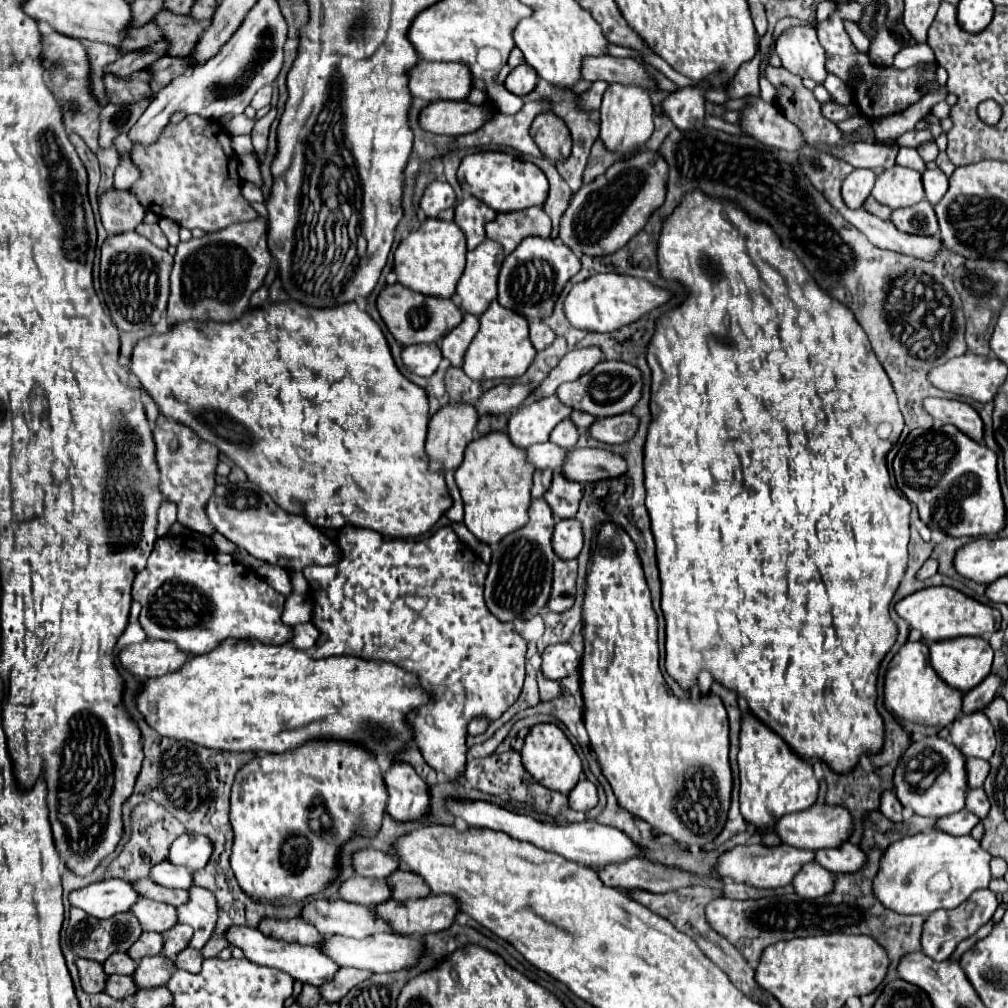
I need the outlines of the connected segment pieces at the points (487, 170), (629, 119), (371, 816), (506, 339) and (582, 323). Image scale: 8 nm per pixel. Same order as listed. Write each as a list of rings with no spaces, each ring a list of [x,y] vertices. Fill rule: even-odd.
[[[474,152],[466,154],[458,168],[458,182],[464,192],[480,198],[496,212],[514,212],[530,206],[542,206],[548,196],[548,180],[532,162],[518,160],[506,152]]]
[[[608,84],[608,90],[602,98],[602,124],[600,124],[600,140],[608,150],[628,154],[642,146],[654,132],[654,108],[648,96],[648,90],[638,84]]]
[[[310,740],[304,742],[302,746],[294,750],[286,750],[284,754],[264,754],[264,756],[254,756],[248,764],[244,764],[232,784],[232,796],[230,796],[230,822],[234,828],[234,846],[232,846],[232,856],[230,864],[232,870],[240,882],[240,886],[246,890],[246,894],[256,900],[256,902],[272,902],[272,904],[288,904],[296,900],[304,900],[308,896],[318,894],[324,890],[336,876],[336,854],[340,846],[350,840],[354,834],[364,834],[364,836],[374,836],[380,828],[384,810],[386,810],[386,800],[388,800],[388,790],[386,784],[382,782],[382,772],[376,762],[376,756],[368,752],[364,746],[356,746],[354,742],[346,740]]]
[[[496,300],[488,306],[488,310],[480,316],[480,330],[464,356],[462,370],[474,380],[486,378],[518,378],[522,376],[528,366],[532,364],[536,350],[530,342],[528,334],[528,320],[514,310],[500,306]]]
[[[594,274],[584,282],[572,286],[564,300],[564,316],[574,328],[586,332],[614,332],[626,324],[636,322],[640,316],[662,306],[670,294],[644,282],[642,278],[620,276],[620,274]]]

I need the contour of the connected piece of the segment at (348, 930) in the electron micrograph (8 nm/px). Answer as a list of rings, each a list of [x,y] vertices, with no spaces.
[[[312,900],[302,908],[300,918],[316,926],[316,930],[326,936],[342,934],[350,938],[364,938],[388,930],[384,922],[374,918],[372,908],[344,900]]]

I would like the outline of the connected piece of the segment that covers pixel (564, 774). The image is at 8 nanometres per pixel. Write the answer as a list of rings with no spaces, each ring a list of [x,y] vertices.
[[[536,724],[530,734],[524,740],[524,748],[520,750],[524,768],[546,788],[568,794],[582,774],[582,762],[572,746],[572,742],[566,738],[566,734],[556,724]]]

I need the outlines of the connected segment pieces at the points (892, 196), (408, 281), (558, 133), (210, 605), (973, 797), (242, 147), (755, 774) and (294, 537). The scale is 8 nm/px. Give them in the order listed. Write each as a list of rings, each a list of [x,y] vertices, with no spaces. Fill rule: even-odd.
[[[894,166],[890,170],[884,170],[872,188],[872,196],[880,202],[890,206],[892,210],[912,206],[914,202],[924,200],[922,190],[922,178],[920,172],[906,168],[906,166]]]
[[[428,218],[416,232],[410,232],[394,252],[394,272],[398,284],[436,298],[452,298],[456,282],[464,272],[466,238],[454,222]]]
[[[554,112],[540,114],[534,120],[530,134],[546,160],[558,164],[570,156],[570,150],[572,150],[570,132]]]
[[[164,536],[156,540],[146,568],[134,580],[132,600],[142,604],[140,624],[148,638],[174,642],[186,654],[206,654],[224,638],[258,640],[262,644],[286,644],[292,638],[290,626],[284,626],[280,620],[280,594],[244,564],[240,564],[240,574],[236,562],[220,566],[214,560],[214,552],[192,536]]]
[[[982,788],[968,790],[968,794],[966,794],[966,808],[968,808],[968,812],[976,814],[980,820],[988,814],[990,802],[988,802],[988,798],[986,798],[986,794],[984,794]]]
[[[234,136],[232,138],[232,148],[236,150],[238,156],[244,156],[244,154],[252,154],[254,152],[254,146],[250,142],[250,136]]]
[[[750,710],[742,712],[742,728],[740,728],[740,752],[738,752],[738,768],[740,768],[740,812],[746,822],[752,822],[756,828],[766,828],[762,842],[768,846],[780,844],[780,840],[772,834],[772,822],[788,812],[800,812],[810,808],[818,796],[818,780],[814,776],[812,764],[806,758],[800,758],[790,750],[790,746],[780,738],[774,730],[764,726]]]
[[[252,482],[218,484],[206,504],[206,516],[216,532],[244,548],[250,556],[278,564],[286,570],[294,568],[300,572],[310,564],[338,562],[338,550],[330,538],[318,532],[312,524],[304,522],[304,518],[280,510],[280,506],[276,506],[276,502],[272,502],[272,498]]]

